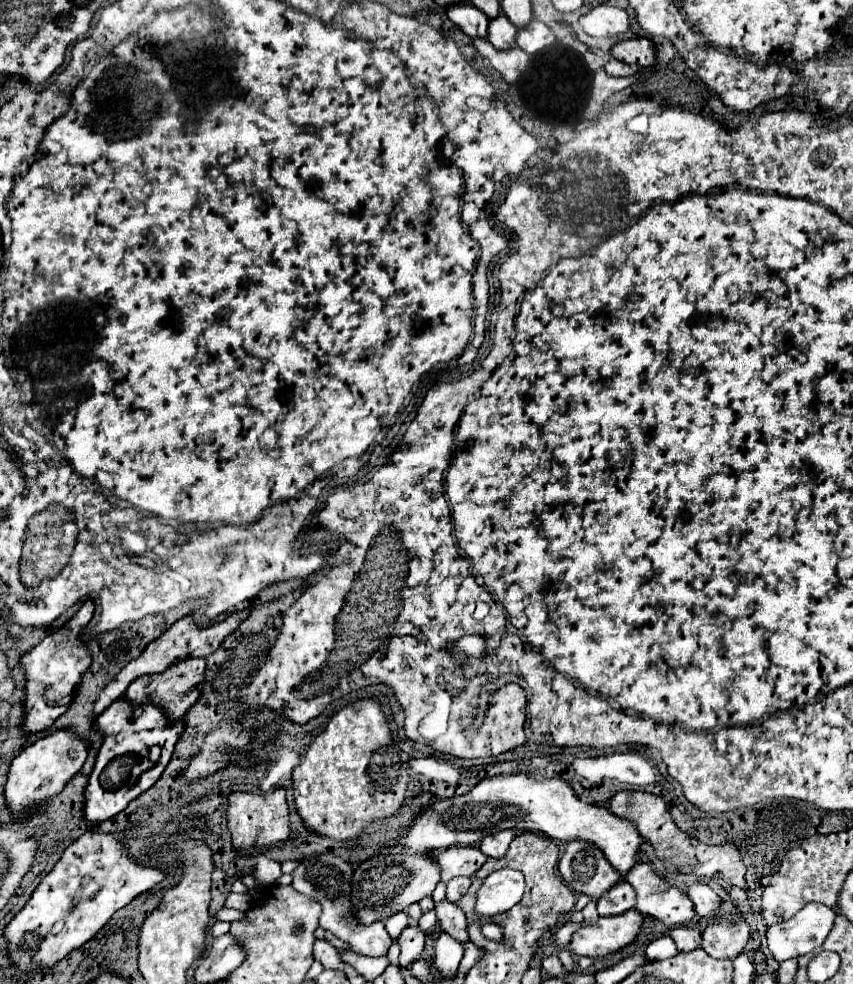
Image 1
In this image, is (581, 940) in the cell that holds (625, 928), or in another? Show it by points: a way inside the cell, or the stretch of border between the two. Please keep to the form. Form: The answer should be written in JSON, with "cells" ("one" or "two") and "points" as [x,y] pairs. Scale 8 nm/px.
{"cells":"one","points":[[621,932]]}

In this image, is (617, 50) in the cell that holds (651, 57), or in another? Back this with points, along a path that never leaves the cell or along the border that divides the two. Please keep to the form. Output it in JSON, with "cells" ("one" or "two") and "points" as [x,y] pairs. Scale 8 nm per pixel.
{"cells":"one","points":[[650,54]]}

